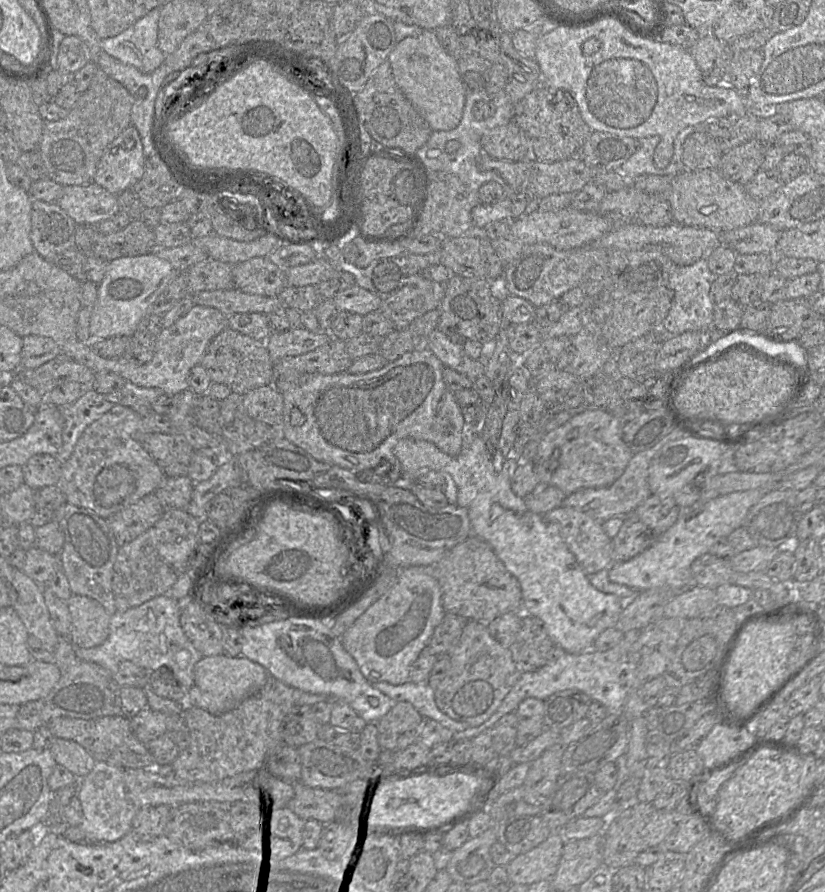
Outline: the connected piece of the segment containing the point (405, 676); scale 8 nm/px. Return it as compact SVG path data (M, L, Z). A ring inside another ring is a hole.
M407 567L400 569L391 587L344 632L341 644L369 682L403 684L409 681L412 665L444 615L435 567Z

